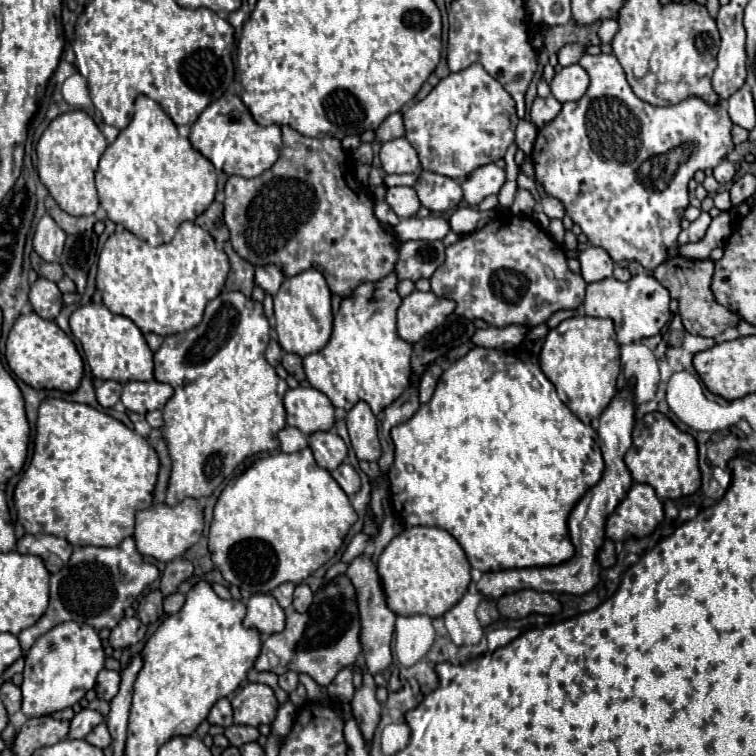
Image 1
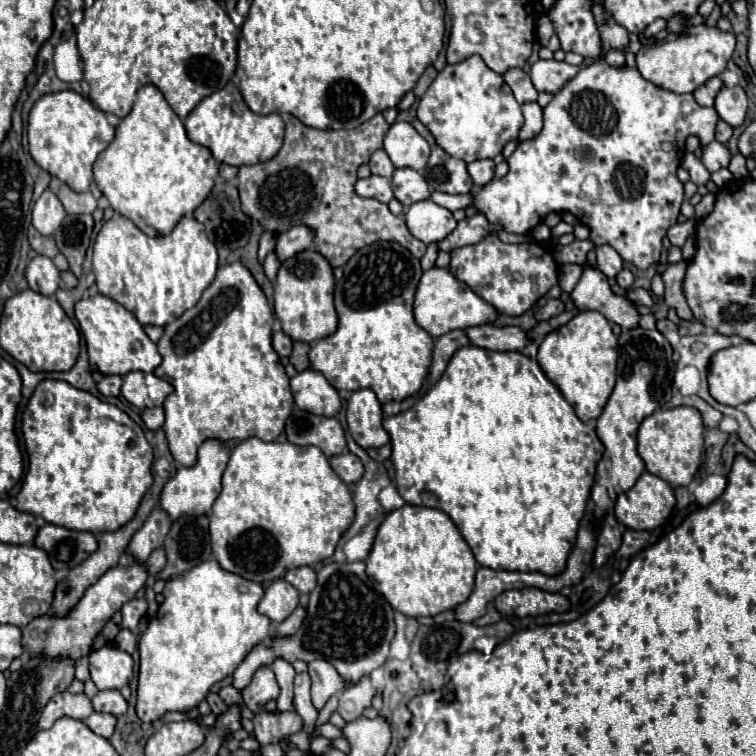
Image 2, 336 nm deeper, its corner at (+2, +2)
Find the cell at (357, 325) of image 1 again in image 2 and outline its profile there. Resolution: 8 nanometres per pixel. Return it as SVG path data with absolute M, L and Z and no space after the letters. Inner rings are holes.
M379 242L361 248L343 266L343 278L335 286L335 308L339 314L339 328L335 334L311 344L311 368L321 372L335 390L373 390L381 404L401 402L413 396L421 388L429 372L433 350L433 338L423 328L419 328L413 318L413 294L421 274L423 272L419 260L397 242Z

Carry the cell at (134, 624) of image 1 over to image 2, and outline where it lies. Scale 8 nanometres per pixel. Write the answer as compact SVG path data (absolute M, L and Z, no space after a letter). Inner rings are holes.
M133 598L129 600L127 604L123 604L121 608L123 612L123 628L129 628L129 630L135 630L139 620L145 616L147 612L147 602L143 598Z

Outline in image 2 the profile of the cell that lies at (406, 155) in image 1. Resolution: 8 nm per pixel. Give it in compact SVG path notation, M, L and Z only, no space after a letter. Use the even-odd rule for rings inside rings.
M409 122L391 124L385 134L385 152L395 168L415 168L421 172L429 160L429 144L421 138Z

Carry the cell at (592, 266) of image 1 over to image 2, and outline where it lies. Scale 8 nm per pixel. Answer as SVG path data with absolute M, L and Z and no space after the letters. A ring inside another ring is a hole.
M599 246L597 248L597 268L605 276L617 276L619 270L623 268L623 260L611 246Z

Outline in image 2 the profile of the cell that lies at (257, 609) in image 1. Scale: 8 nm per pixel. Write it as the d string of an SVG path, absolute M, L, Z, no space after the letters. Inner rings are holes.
M279 578L265 590L257 610L259 614L279 624L297 608L297 604L299 604L299 592L283 578Z

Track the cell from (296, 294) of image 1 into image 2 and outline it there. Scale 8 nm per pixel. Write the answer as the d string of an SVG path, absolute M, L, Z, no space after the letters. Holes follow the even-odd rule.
M313 248L281 262L277 280L275 280L275 316L279 318L283 332L291 336L291 340L313 342L325 336L331 336L337 328L337 312L333 306L333 288L335 278L329 262L315 252Z

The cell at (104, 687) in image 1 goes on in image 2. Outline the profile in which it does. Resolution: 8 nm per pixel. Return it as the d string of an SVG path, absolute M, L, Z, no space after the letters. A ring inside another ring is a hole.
M107 644L89 654L89 672L99 690L121 690L133 678L133 658L115 644Z

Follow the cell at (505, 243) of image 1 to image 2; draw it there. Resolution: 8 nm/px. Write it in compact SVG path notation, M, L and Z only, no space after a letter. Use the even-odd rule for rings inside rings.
M487 236L479 244L463 246L451 252L449 272L463 284L467 284L479 298L489 302L497 312L509 316L521 316L537 298L545 296L551 286L557 284L559 264L553 258L551 246L535 240L521 244L505 244L497 236Z

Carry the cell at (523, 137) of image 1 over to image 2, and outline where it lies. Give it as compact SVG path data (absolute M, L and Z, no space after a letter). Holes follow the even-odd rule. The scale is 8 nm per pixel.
M585 58L582 65L571 66L567 62L557 62L557 60L537 60L531 66L531 80L537 88L537 92L559 92L579 70L594 63L592 58Z

